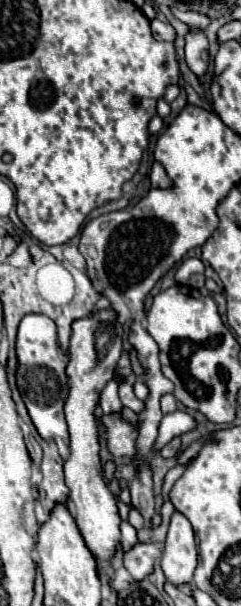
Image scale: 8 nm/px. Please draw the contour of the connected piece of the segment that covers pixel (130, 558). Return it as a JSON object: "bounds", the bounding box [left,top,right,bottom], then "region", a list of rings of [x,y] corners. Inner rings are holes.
{"bounds":[123,541,159,579],"region":[[[137,541],[129,551],[123,555],[125,569],[133,575],[133,579],[145,579],[153,571],[153,563],[159,559],[159,547],[155,543],[141,543]]]}

